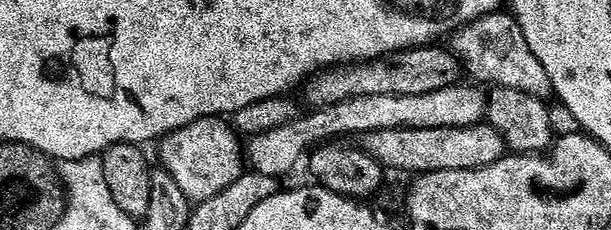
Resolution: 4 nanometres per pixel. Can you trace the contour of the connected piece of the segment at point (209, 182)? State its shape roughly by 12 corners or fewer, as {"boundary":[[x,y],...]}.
{"boundary":[[203,116],[158,141],[159,167],[189,201],[242,171],[242,140]]}

